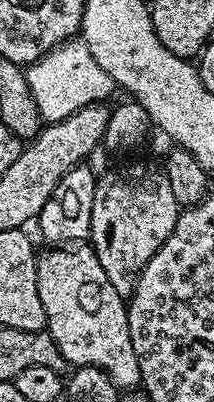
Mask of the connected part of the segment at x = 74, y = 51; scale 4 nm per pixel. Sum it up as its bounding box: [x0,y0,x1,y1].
[25,40,116,124]

